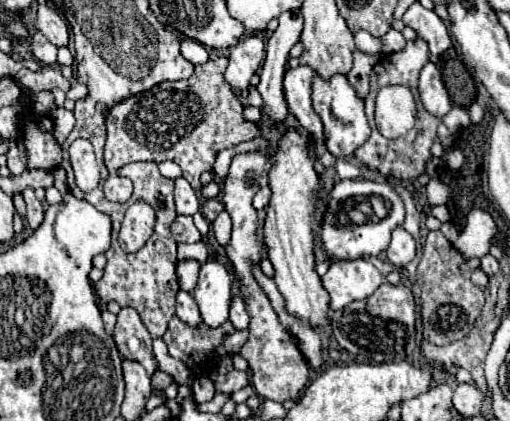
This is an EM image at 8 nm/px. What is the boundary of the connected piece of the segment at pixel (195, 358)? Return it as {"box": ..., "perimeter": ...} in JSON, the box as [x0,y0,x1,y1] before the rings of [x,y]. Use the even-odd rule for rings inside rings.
{"box":[162,318,236,378],"perimeter":[[[172,318],[162,340],[168,346],[168,354],[176,360],[182,360],[196,378],[208,374],[214,368],[212,364],[216,348],[222,346],[222,342],[234,332],[236,328],[230,320],[226,320],[226,324],[220,324],[218,328],[210,328],[204,322],[190,328],[180,318]]]}

